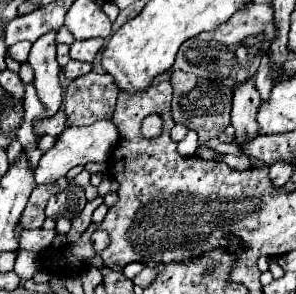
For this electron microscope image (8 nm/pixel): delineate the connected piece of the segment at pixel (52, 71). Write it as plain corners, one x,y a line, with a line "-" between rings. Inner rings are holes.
55,32
41,36
29,54
29,64
35,72
35,90
45,106
45,112
37,116
39,120
51,118
57,114
63,102
63,88
59,84
59,64
55,58

